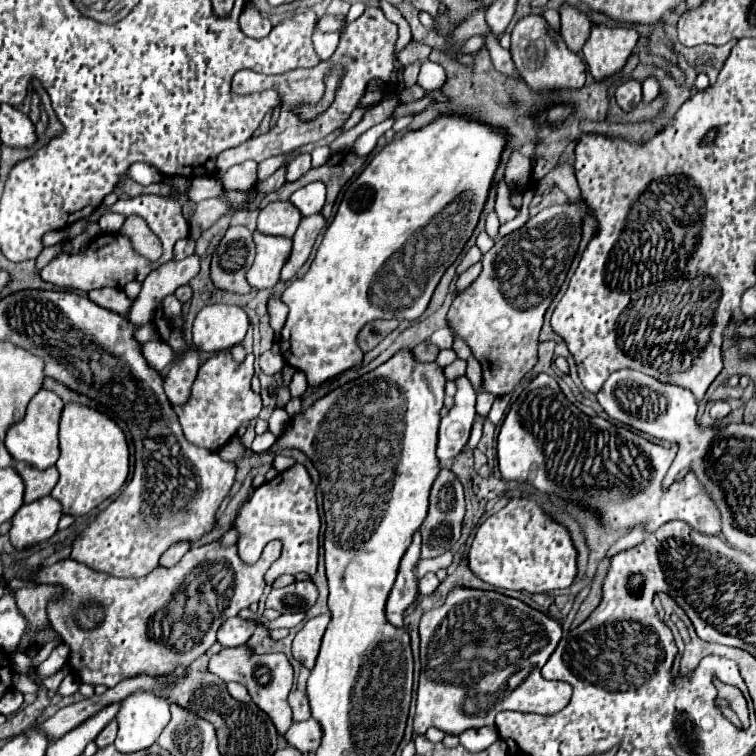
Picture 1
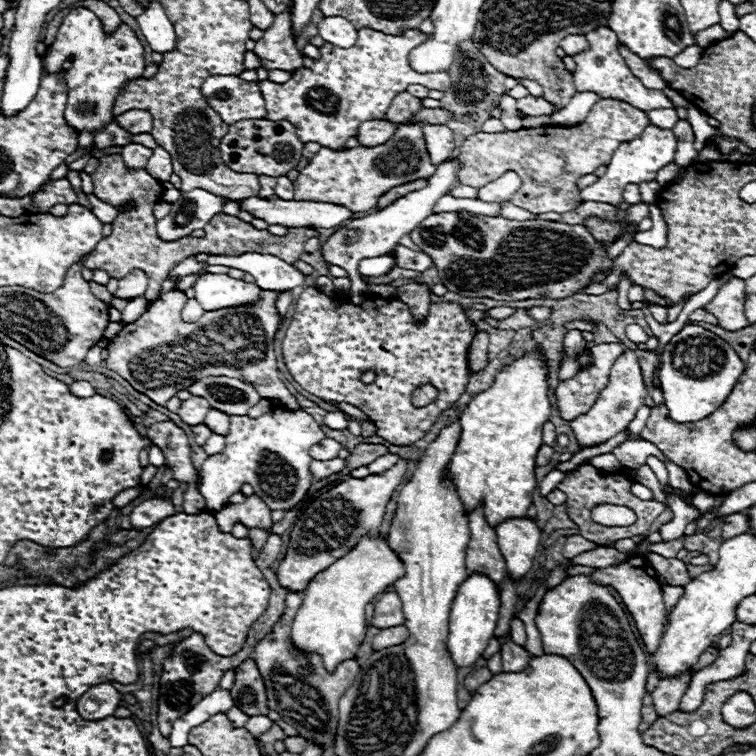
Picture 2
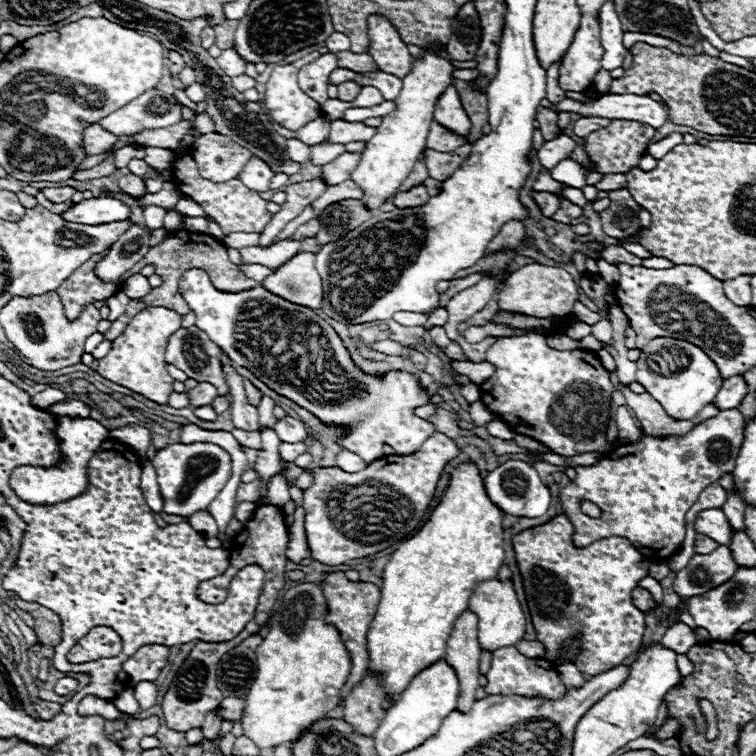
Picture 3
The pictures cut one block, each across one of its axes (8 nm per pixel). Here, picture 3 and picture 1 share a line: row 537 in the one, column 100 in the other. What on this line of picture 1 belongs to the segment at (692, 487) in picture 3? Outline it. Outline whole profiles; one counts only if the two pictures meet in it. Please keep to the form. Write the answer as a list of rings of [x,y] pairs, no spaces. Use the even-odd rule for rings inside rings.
[[[273,540],[264,548],[260,560],[254,566],[248,566],[238,558],[236,546],[220,546],[218,542],[212,542],[200,548],[190,548],[182,556],[182,560],[172,568],[158,566],[150,572],[150,576],[132,578],[132,580],[122,580],[102,572],[94,572],[92,568],[72,558],[66,558],[52,566],[42,568],[40,574],[36,576],[36,582],[62,584],[66,590],[64,598],[50,602],[48,618],[52,622],[52,628],[70,646],[70,660],[68,660],[70,670],[84,684],[92,684],[92,686],[104,684],[112,688],[126,678],[160,676],[172,672],[178,666],[188,668],[198,656],[202,656],[216,642],[216,632],[228,618],[236,616],[242,608],[248,608],[250,604],[260,600],[266,588],[264,574],[270,568],[270,564],[280,556],[281,550],[282,543]],[[86,604],[88,606],[96,604],[104,612],[104,618],[92,630],[84,630],[78,626],[80,624],[78,612],[82,612],[82,608],[86,610],[88,608]]]

